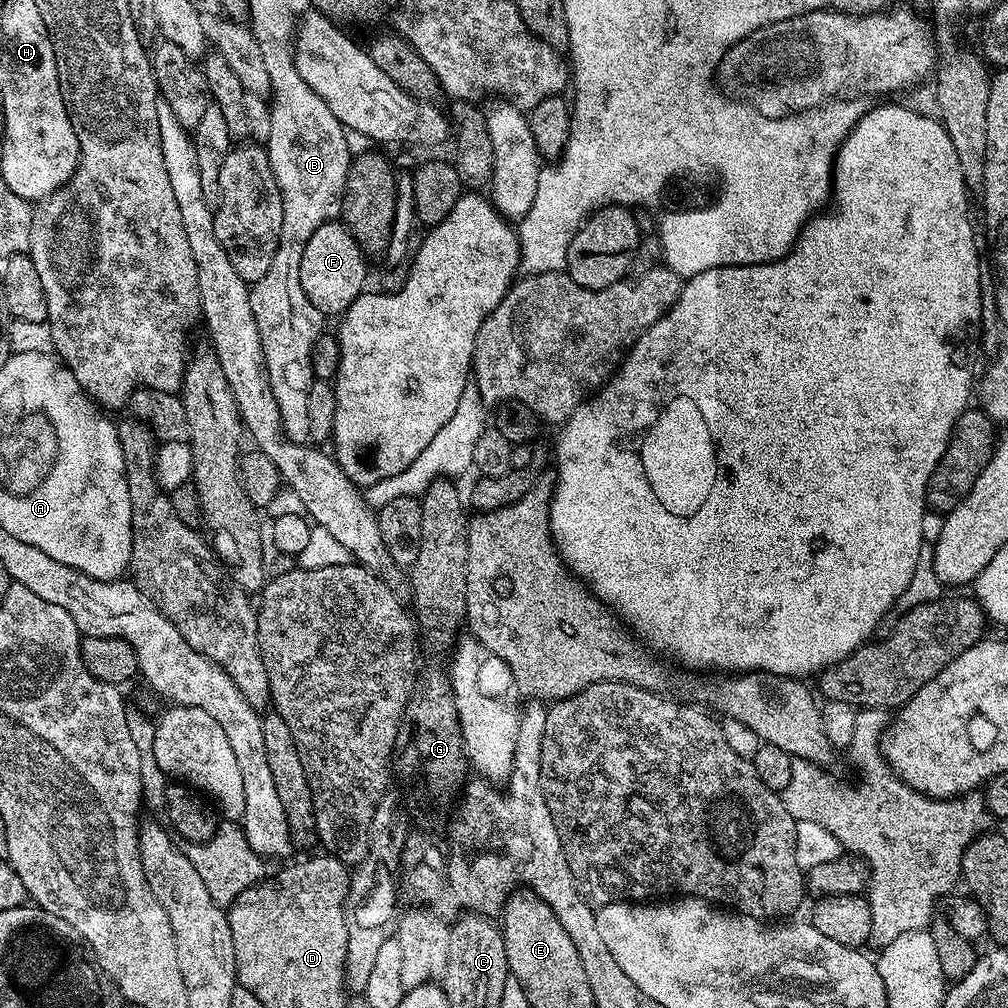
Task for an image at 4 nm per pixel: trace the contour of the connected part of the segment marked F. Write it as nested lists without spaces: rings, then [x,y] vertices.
[[[333,222],[318,226],[314,234],[310,234],[310,242],[306,242],[306,250],[302,250],[300,273],[302,274],[302,290],[306,290],[306,298],[314,302],[321,317],[343,317],[345,310],[365,291],[364,283],[368,280],[368,264],[364,251],[343,223]]]

